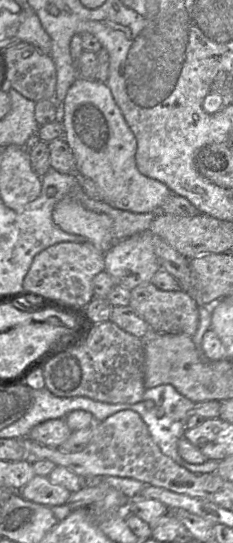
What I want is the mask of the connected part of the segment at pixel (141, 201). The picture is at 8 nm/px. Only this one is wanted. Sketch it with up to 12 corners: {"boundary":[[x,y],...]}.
{"boundary":[[77,78],[62,105],[77,174],[103,202],[159,213],[172,192],[137,169],[107,83]]}

